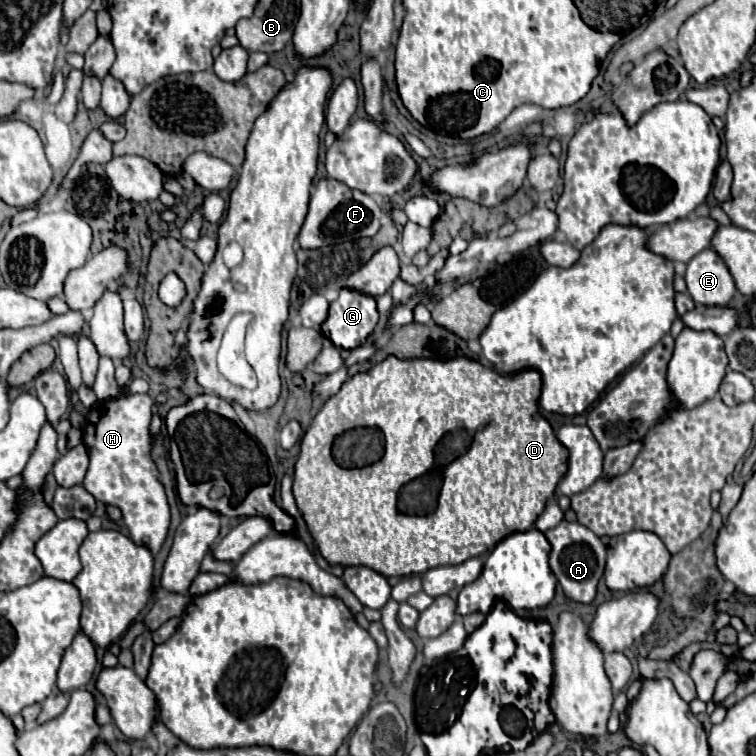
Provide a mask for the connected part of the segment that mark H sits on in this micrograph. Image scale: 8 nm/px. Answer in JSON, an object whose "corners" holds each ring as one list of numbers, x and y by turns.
{"corners":[[118,395,116,399,98,401,90,409,82,425,82,441,90,455,90,467,82,485,96,501,118,507,130,529,130,537,156,555,168,533,170,509,156,463,150,457,154,443,150,433,152,403,148,395]]}

